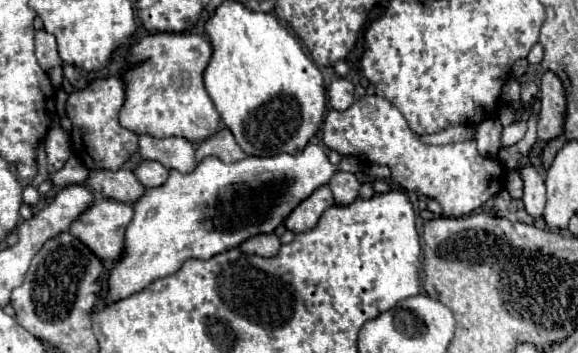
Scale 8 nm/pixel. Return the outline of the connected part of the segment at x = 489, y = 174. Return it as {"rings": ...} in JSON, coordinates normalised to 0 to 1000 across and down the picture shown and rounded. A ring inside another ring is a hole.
{"rings":[[[631,269],[597,314],[576,309],[562,331],[559,399],[569,422],[583,422],[590,439],[611,439],[611,445],[621,445],[621,450],[631,450],[642,462],[670,467],[690,530],[697,530],[701,541],[715,541],[721,552],[753,564],[766,586],[766,609],[777,609],[777,615],[801,615],[801,609],[822,598],[825,586],[832,586],[843,564],[849,564],[874,530],[874,490],[870,490],[867,462],[829,439],[818,394],[801,399],[801,405],[780,405],[780,411],[735,411],[708,365],[704,343],[690,320],[690,309],[680,292],[673,292],[670,280],[652,275],[652,269],[645,269],[645,275]]]}

